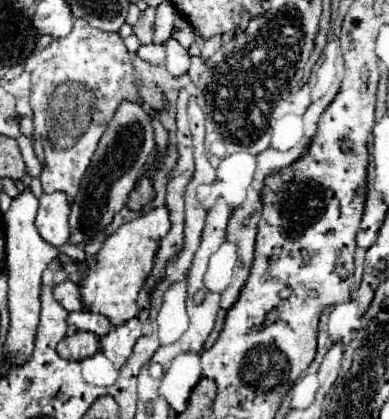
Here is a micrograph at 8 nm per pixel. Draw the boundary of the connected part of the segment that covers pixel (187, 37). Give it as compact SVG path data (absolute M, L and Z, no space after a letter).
M186 26L186 28L180 31L173 32L172 38L179 41L184 48L190 48L190 44L196 40L196 32L194 32L192 26Z

